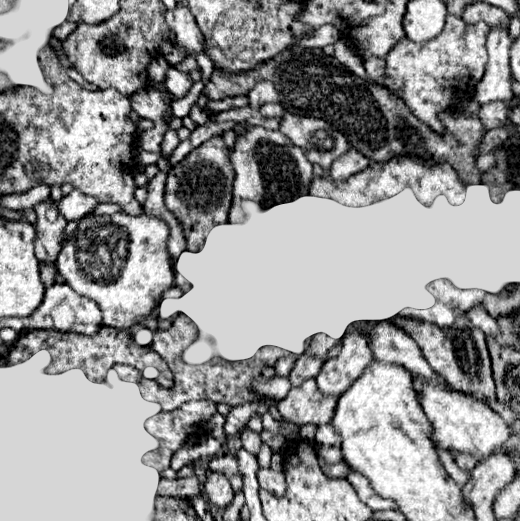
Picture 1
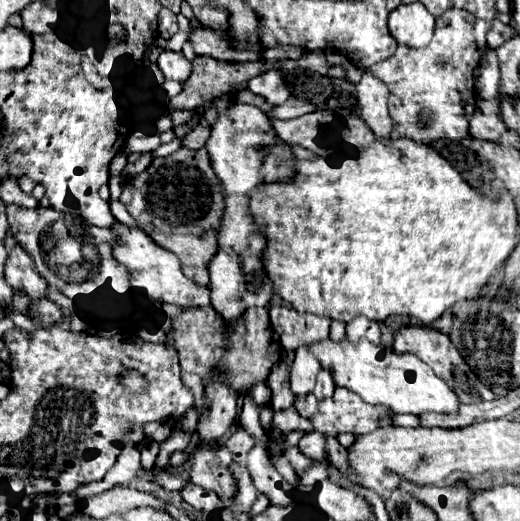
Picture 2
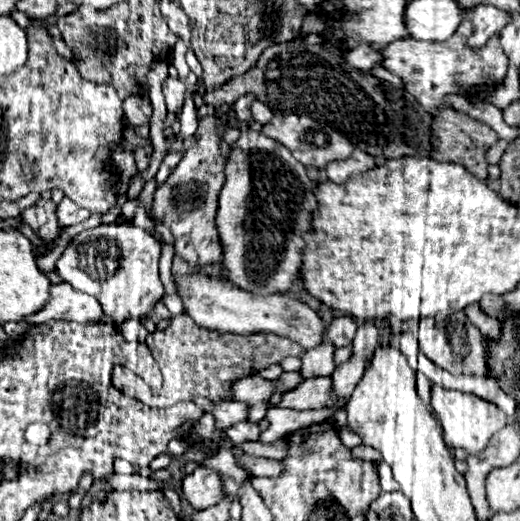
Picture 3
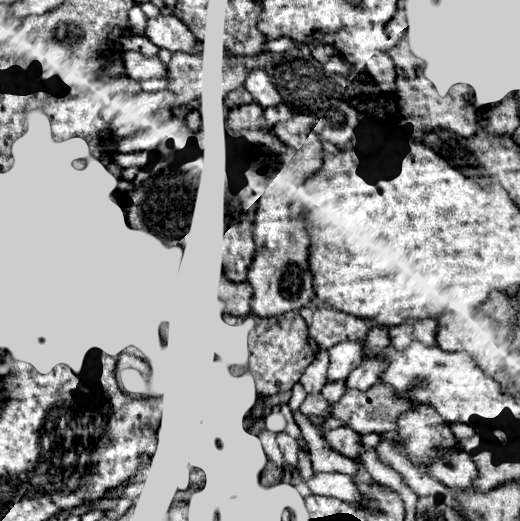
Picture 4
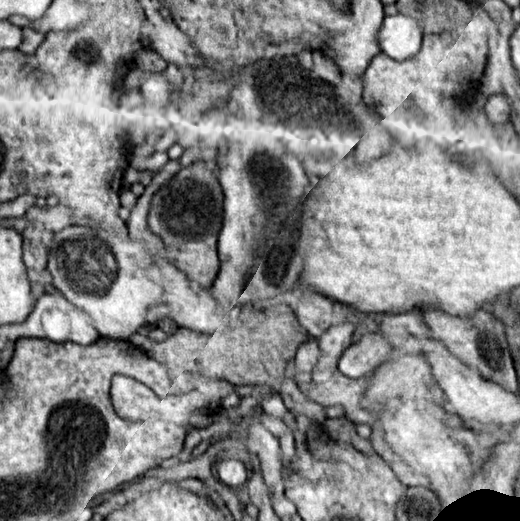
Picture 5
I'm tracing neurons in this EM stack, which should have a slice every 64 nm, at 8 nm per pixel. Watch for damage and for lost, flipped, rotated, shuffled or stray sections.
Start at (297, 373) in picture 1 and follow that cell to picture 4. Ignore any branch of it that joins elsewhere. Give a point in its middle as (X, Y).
(332, 392)

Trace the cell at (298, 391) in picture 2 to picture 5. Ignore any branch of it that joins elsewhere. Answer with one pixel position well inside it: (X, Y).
(334, 342)

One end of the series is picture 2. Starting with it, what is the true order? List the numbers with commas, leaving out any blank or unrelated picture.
2, 4, 5, 1, 3

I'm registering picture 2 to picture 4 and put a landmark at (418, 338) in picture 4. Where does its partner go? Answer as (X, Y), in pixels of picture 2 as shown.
(372, 340)

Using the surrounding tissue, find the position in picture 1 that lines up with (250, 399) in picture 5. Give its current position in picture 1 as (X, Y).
(233, 418)

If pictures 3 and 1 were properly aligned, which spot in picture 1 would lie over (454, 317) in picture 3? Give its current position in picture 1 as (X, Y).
(458, 322)

